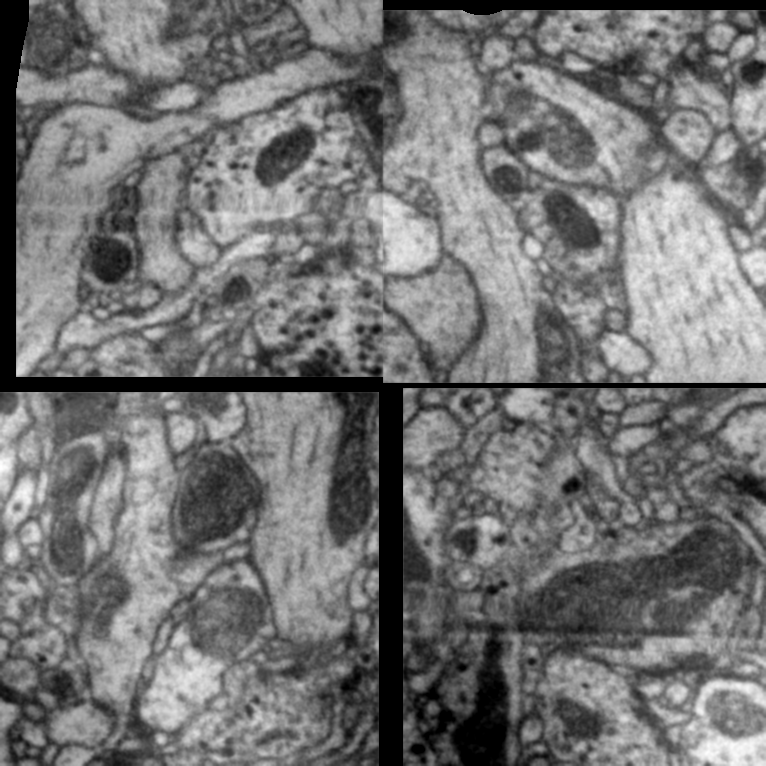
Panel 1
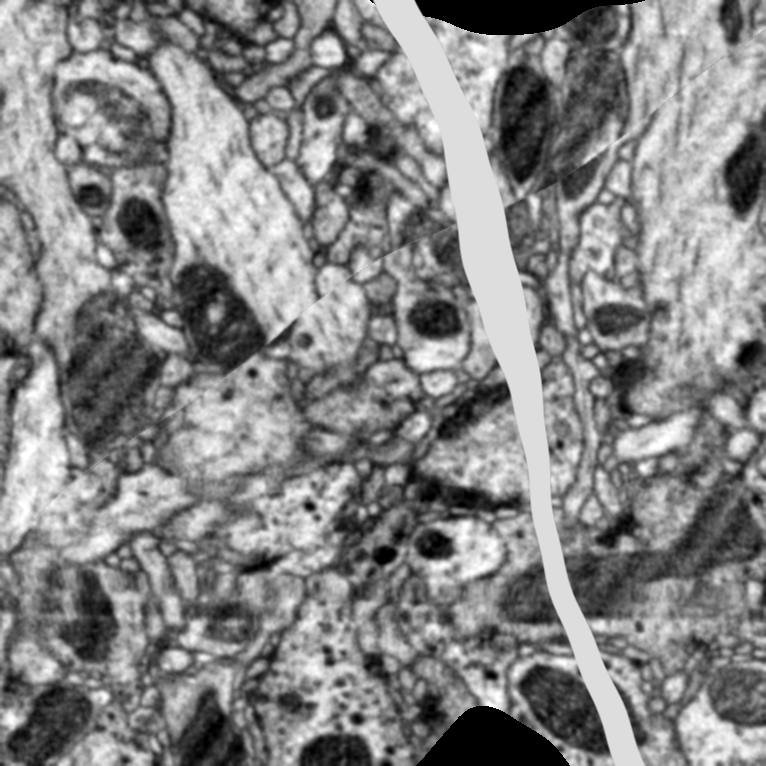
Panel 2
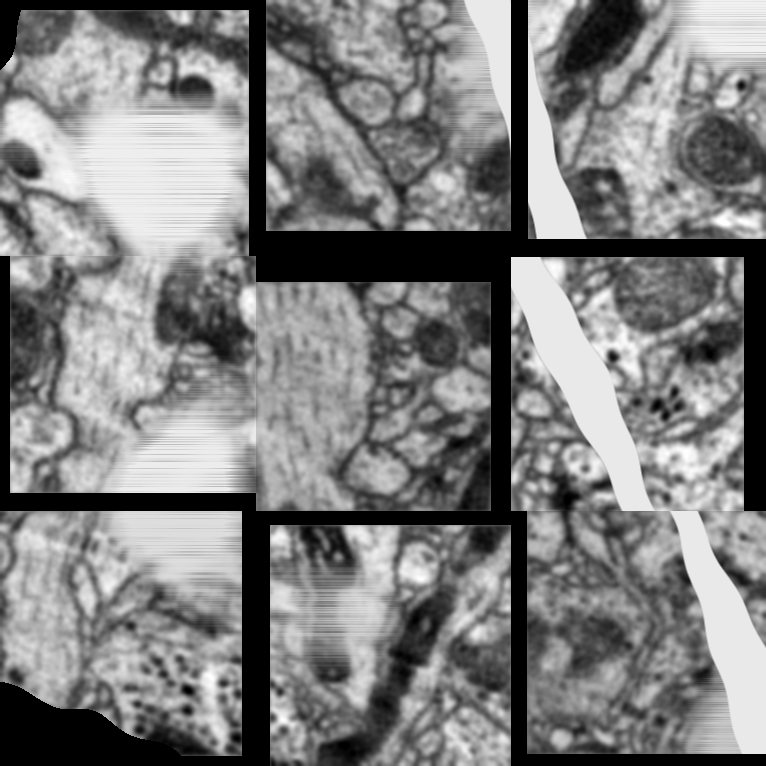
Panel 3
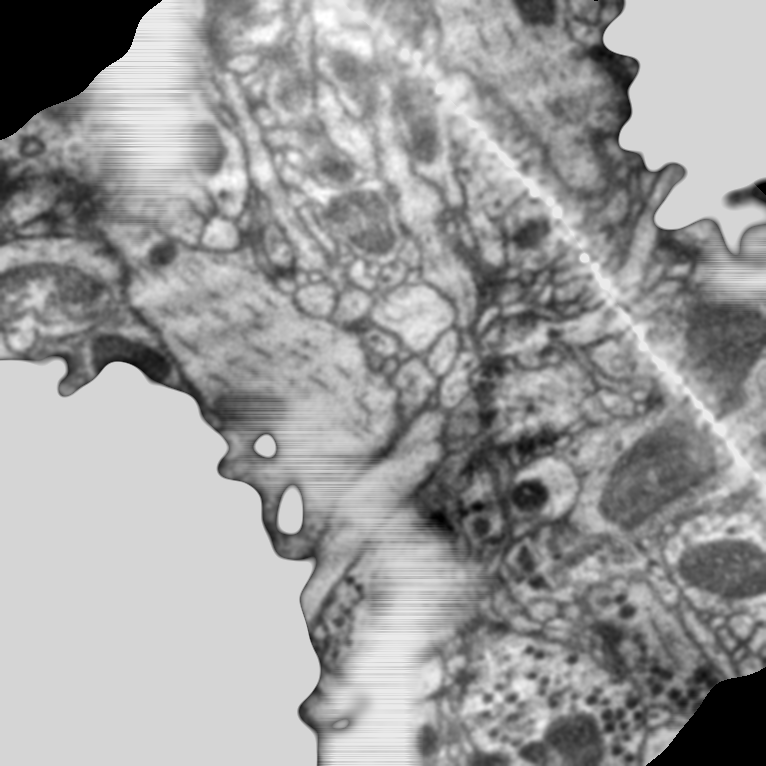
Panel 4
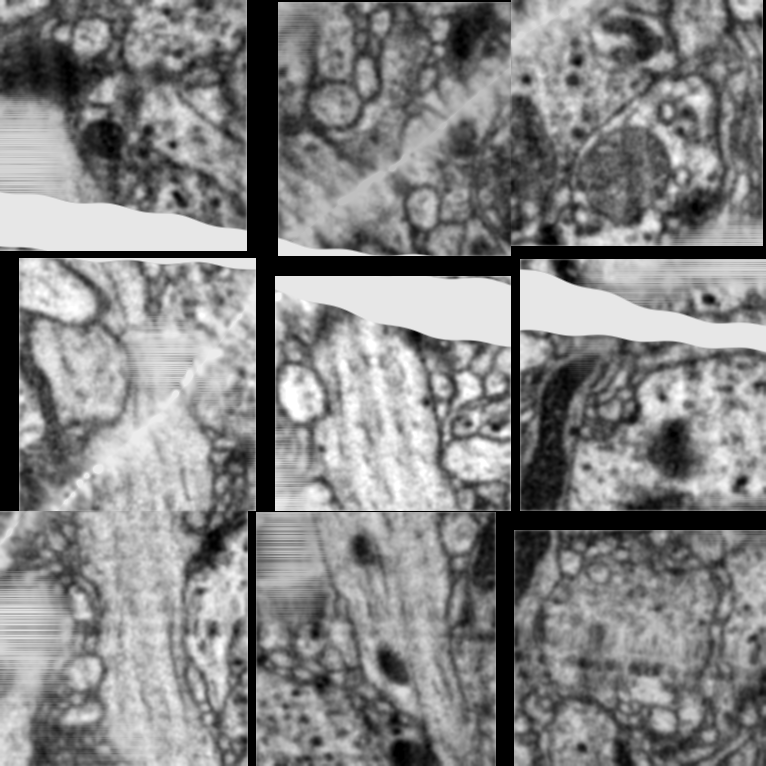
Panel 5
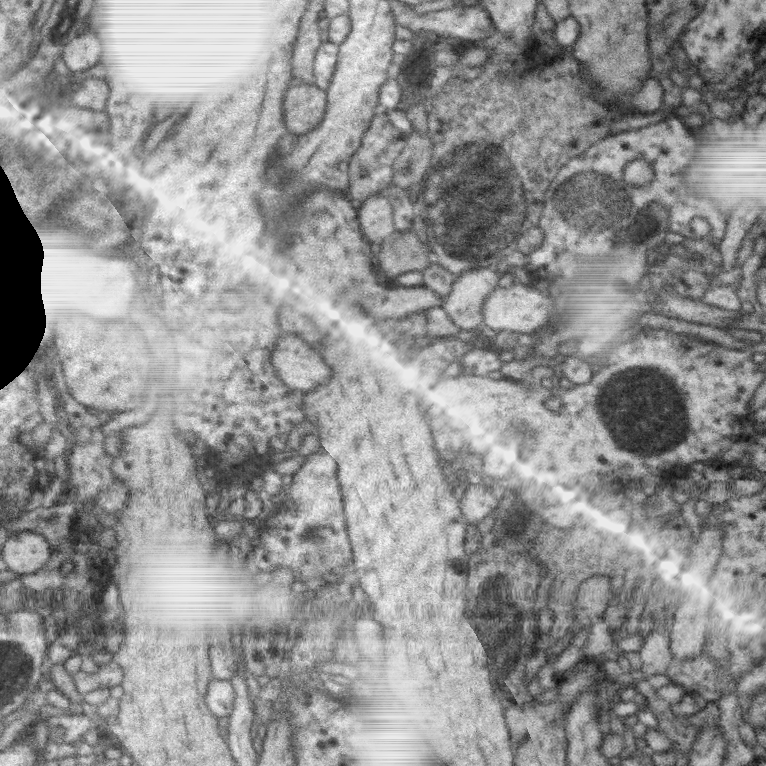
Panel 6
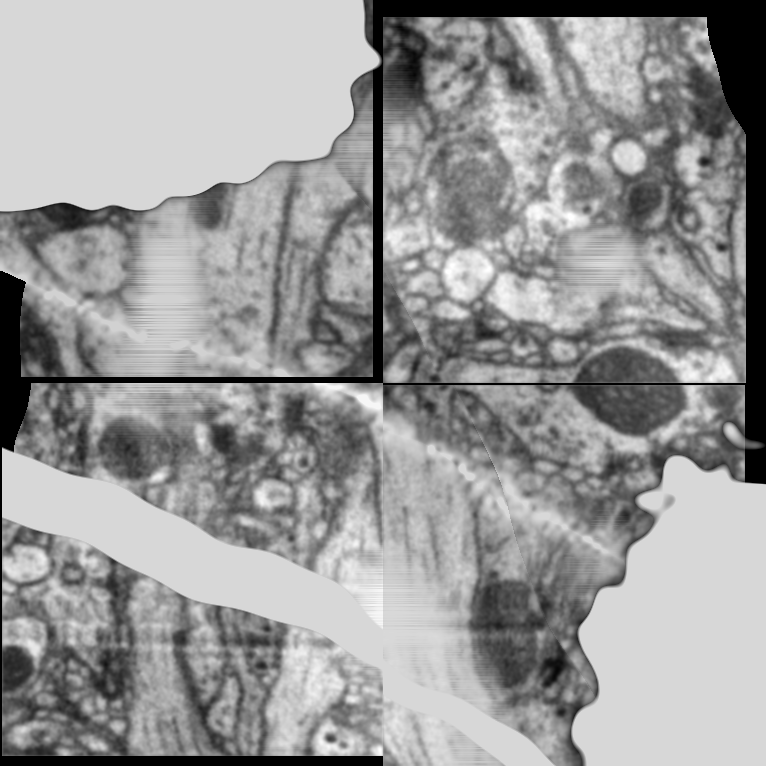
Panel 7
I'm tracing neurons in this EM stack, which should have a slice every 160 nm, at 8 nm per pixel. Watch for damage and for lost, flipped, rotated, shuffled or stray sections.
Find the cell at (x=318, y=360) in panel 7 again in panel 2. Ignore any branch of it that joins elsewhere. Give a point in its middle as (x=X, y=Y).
(x=160, y=336)

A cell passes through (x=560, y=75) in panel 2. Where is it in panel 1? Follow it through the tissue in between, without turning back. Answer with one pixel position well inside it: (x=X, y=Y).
(x=181, y=426)

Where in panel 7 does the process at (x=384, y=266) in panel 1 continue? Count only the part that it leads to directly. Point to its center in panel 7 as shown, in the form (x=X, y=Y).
(x=98, y=257)

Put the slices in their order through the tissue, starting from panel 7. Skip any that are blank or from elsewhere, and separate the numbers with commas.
7, 6, 5, 3, 1, 4, 2

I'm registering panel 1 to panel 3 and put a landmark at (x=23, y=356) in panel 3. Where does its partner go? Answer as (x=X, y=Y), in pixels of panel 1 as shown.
(x=56, y=79)

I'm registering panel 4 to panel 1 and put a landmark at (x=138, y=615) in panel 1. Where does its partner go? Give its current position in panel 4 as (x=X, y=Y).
(x=420, y=181)

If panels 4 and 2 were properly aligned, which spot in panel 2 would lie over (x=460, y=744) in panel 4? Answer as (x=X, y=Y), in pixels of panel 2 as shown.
(x=240, y=706)

